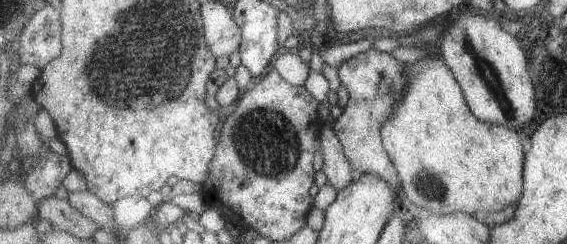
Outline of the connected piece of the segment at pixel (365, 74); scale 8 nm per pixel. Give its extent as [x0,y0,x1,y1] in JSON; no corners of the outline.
[333,49,406,190]

